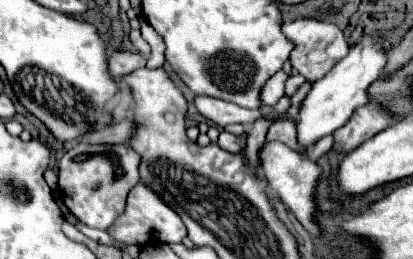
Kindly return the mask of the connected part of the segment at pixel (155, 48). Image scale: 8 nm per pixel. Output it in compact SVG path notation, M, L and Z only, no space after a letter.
M141 18L141 34L147 40L147 44L151 46L151 56L147 60L147 68L159 68L159 66L163 66L165 64L165 44L163 44L163 38L143 18Z

